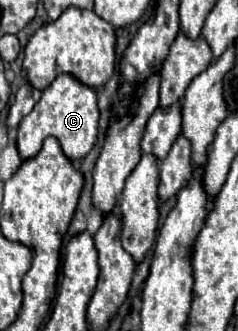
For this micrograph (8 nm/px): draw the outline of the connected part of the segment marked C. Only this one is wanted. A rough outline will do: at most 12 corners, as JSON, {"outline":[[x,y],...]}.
{"outline":[[58,75],[20,121],[26,161],[46,137],[72,163],[98,135],[94,89]]}

